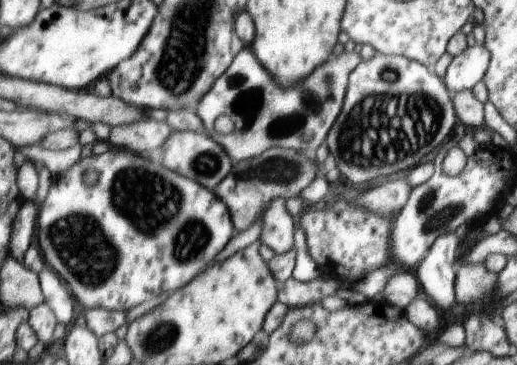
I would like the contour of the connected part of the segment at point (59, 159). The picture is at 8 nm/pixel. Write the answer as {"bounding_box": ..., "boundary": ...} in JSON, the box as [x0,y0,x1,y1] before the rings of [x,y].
{"bounding_box":[18,145,81,177],"boundary":[[[29,145],[18,148],[18,151],[25,156],[26,159],[33,162],[39,162],[48,170],[52,177],[64,173],[79,160],[81,146],[74,145],[68,149],[58,151],[46,150],[40,145]]]}

